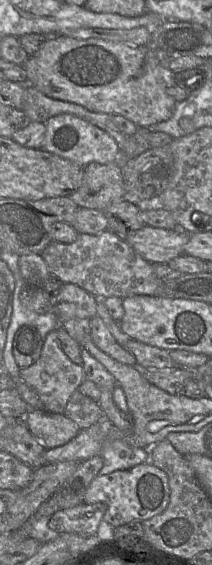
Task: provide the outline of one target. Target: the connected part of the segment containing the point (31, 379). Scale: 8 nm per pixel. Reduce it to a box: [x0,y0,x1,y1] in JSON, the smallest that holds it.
[19,330,85,414]

